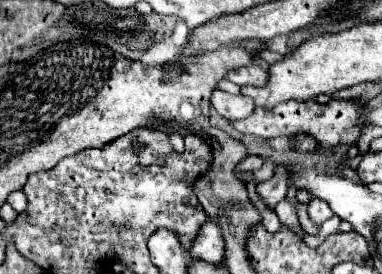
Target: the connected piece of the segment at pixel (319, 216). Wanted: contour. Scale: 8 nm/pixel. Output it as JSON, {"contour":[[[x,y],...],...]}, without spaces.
{"contour":[[[311,200],[309,202],[309,218],[315,224],[323,224],[325,220],[329,220],[333,216],[333,212],[327,208],[327,204],[323,204],[323,200]]]}

